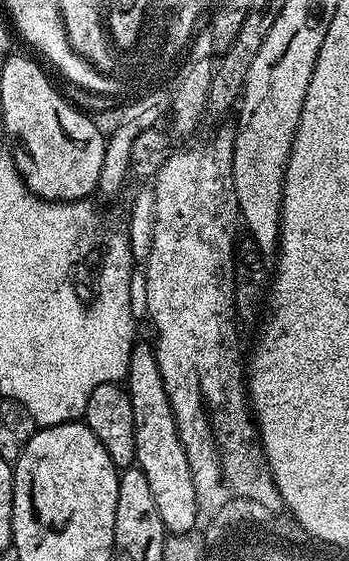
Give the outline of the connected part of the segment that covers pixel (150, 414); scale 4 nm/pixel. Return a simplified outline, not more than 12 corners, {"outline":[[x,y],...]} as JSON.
{"outline":[[151,344],[126,388],[135,464],[169,534],[198,519],[194,475]]}

